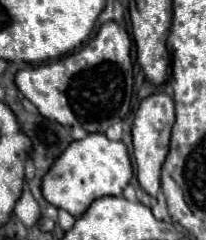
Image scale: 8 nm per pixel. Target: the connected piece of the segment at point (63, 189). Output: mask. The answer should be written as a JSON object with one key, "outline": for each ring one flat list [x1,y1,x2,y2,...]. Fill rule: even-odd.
{"outline":[[91,133,81,141,73,141,53,163,49,173,43,177,43,197,51,205,69,211,73,217,81,217,95,199,107,195,123,195,131,177,133,167,125,143,111,141,103,133]]}

